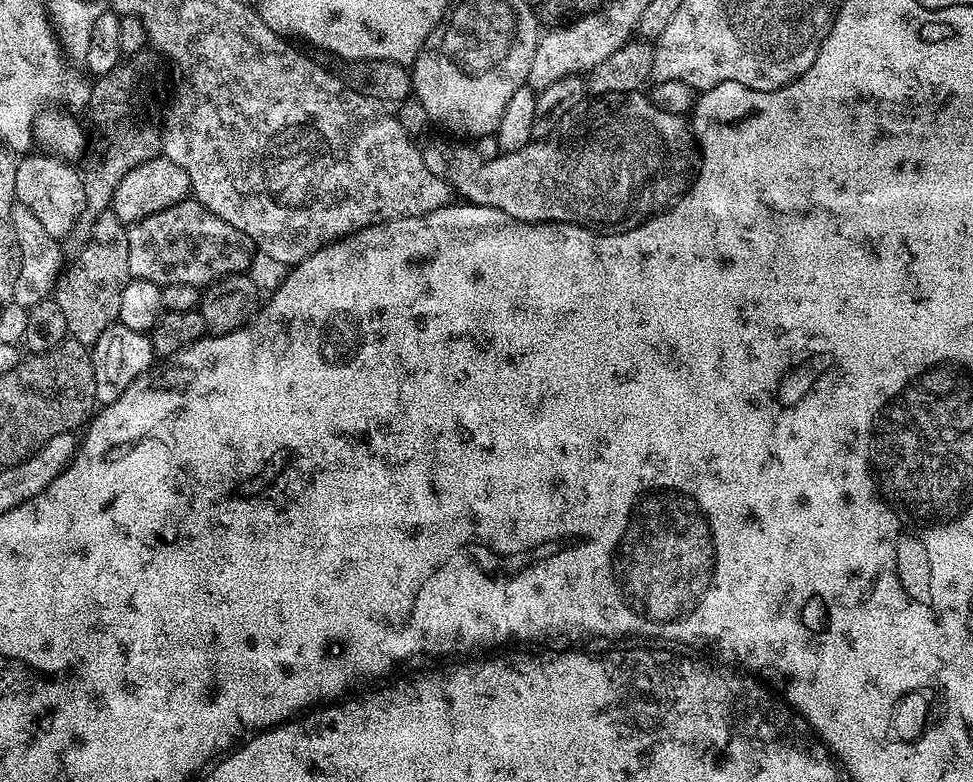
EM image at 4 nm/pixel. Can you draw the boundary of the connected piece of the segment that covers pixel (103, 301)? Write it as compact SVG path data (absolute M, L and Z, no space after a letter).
M106 211L94 224L92 237L82 250L80 261L60 284L58 307L66 317L69 337L89 346L96 344L102 333L119 321L122 290L126 290L131 280L128 228L120 221L118 214Z

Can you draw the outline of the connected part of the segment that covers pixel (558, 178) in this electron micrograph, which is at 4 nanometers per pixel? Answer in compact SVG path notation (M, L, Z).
M643 91L629 92L622 96L597 96L594 103L600 107L597 112L592 112L588 116L589 105L587 103L577 104L571 112L566 114L566 118L562 118L562 122L558 122L558 126L545 140L533 140L532 143L522 146L522 150L501 152L500 156L496 158L484 160L471 143L444 138L448 140L436 140L433 144L423 145L424 161L430 174L441 176L448 183L449 189L455 195L456 192L460 195L457 197L461 201L497 208L502 210L502 214L510 214L510 218L515 220L525 220L531 224L577 224L583 228L589 228L590 231L597 234L625 232L631 228L637 228L642 221L649 220L657 212L662 212L671 204L675 204L688 191L688 185L694 176L694 137L690 131L689 121L684 116L666 114L666 110L658 110L658 106L654 106Z

